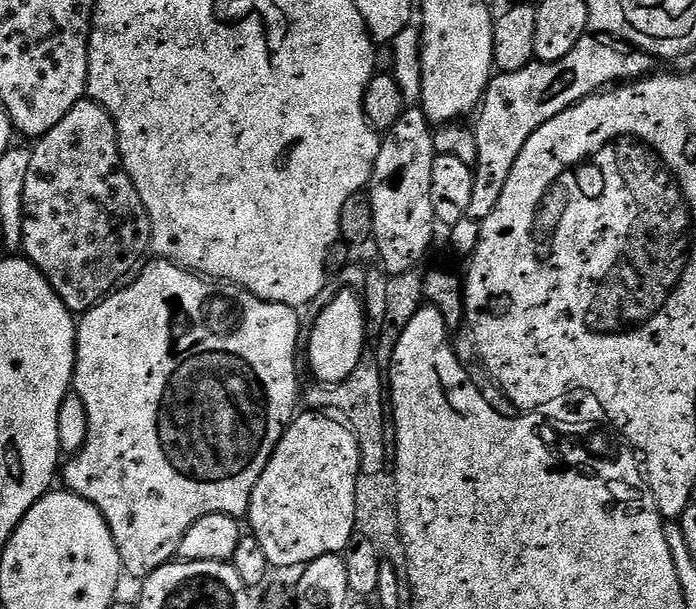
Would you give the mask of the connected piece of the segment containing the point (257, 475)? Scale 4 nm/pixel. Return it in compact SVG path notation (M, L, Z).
M165 258L153 261L153 264L145 263L139 269L140 277L138 272L135 279L124 286L129 288L121 287L113 291L103 300L93 303L89 307L92 309L84 317L79 317L74 388L75 391L80 391L80 400L88 411L88 441L85 442L84 449L62 468L62 480L64 476L68 483L65 484L67 491L76 493L100 509L108 519L108 525L112 527L123 555L129 561L137 560L145 570L161 568L163 564L169 563L179 553L186 530L190 530L190 526L194 526L198 518L206 518L206 514L226 514L240 518L247 513L255 487L258 486L270 458L276 453L278 442L297 415L296 399L300 396L300 376L296 373L296 355L299 352L301 355L302 352L300 316L293 305L265 300L249 288L241 288L239 284L183 268Z

